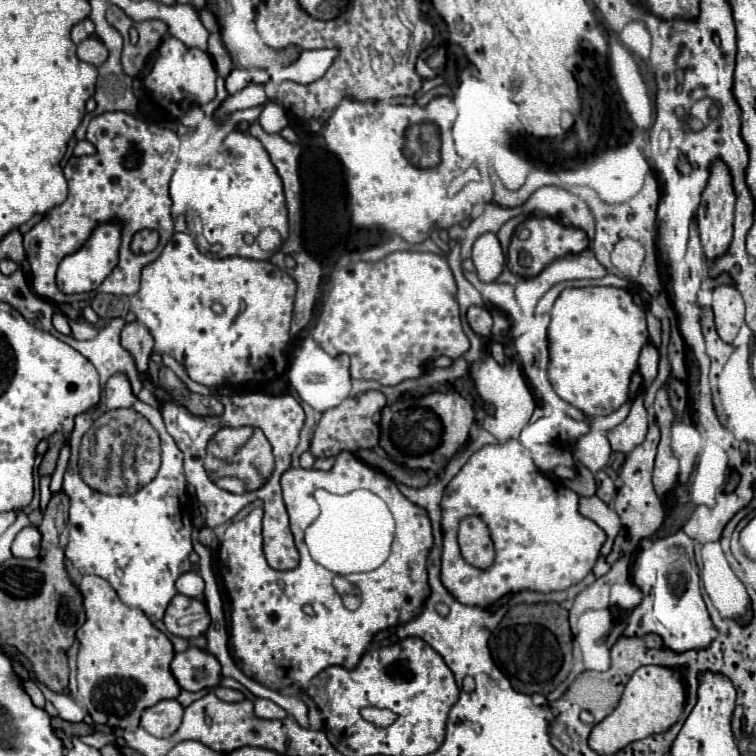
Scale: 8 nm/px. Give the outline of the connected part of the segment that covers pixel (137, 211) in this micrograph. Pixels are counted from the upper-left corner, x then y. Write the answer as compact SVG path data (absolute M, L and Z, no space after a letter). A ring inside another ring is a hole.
M106 112L90 120L86 140L90 140L98 148L98 152L94 156L74 156L68 160L64 168L64 176L70 186L70 194L66 202L56 206L50 214L44 216L42 222L38 222L28 234L24 234L24 248L32 268L34 292L58 304L72 304L72 302L94 298L94 292L68 296L58 290L54 278L60 260L64 256L78 252L82 244L86 244L86 240L90 238L90 224L96 224L96 220L122 220L120 260L112 270L112 274L100 284L96 292L122 294L122 296L136 294L140 290L142 268L154 262L162 254L162 248L174 234L174 224L170 216L172 200L168 194L168 182L178 164L176 158L180 146L178 136L168 128L148 124L144 120L134 118L132 114ZM132 152L138 154L138 166L126 168L124 160ZM142 228L158 230L160 244L156 250L136 256L130 252L130 240Z

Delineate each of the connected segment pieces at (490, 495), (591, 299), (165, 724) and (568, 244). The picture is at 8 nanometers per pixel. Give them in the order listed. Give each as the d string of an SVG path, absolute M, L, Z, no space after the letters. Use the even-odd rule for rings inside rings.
M518 440L476 450L444 490L442 584L456 600L470 606L492 606L506 594L522 590L554 592L578 584L594 568L606 540L604 530L580 514L578 498L574 490L542 474ZM470 514L482 514L490 524L496 558L486 570L470 566L460 556L456 528Z
M588 286L562 290L550 316L552 320L548 326L548 380L554 392L562 400L580 408L588 418L608 416L616 412L630 398L630 378L638 370L640 350L650 342L646 328L646 312L638 304L634 304L628 290Z
M162 700L160 704L154 704L152 708L144 710L144 716L140 718L140 726L150 732L152 736L166 738L172 736L180 722L182 722L184 708L178 700Z
M548 216L544 218L532 218L526 222L528 228L530 228L530 238L528 240L518 240L518 236L512 238L510 242L510 250L508 250L508 268L516 274L516 276L522 276L522 278L528 278L528 276L538 276L552 260L556 258L562 258L562 256L568 256L568 254L578 254L582 250L588 248L588 236L584 230L580 228L572 228L572 226L564 226Z

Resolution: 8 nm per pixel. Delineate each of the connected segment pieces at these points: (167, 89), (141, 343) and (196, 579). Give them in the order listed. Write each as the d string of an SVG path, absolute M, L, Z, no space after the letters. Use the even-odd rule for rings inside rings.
M174 36L166 38L166 42L158 50L158 60L152 68L152 72L146 76L144 86L154 94L158 100L166 102L176 102L176 104L204 104L210 102L216 96L216 70L212 64L210 54L198 50L198 48L188 48Z
M130 322L122 330L122 344L124 344L124 350L132 354L134 364L140 372L140 378L150 378L148 376L148 364L150 364L150 354L152 354L150 332L138 322Z
M186 572L176 580L176 590L184 596L192 596L198 598L204 592L204 580L198 572Z

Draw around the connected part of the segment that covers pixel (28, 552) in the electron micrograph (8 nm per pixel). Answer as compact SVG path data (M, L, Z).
M28 526L16 536L12 544L12 554L16 558L32 558L38 556L38 552L40 552L40 532L38 528Z

